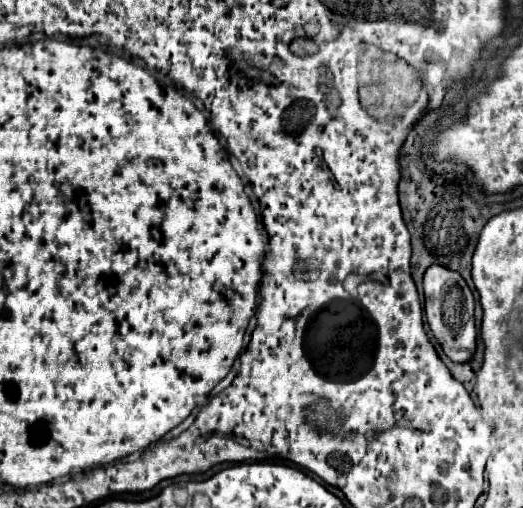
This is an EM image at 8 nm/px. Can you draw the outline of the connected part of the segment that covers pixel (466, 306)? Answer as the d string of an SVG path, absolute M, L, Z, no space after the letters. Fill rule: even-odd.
M433 264L423 278L425 288L425 316L435 340L441 344L445 356L455 364L467 364L477 350L477 332L473 318L473 294L467 282L453 270Z

